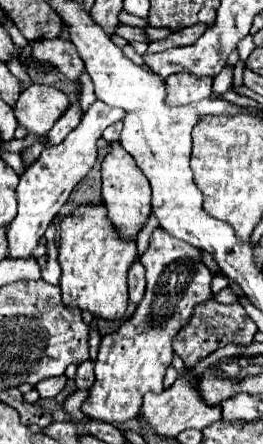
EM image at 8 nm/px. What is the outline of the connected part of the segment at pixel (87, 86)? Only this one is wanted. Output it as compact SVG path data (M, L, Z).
M83 72L83 74L81 74L79 77L79 82L82 85L81 95L79 98L79 104L82 109L82 118L84 113L97 98L94 93L93 82L87 72Z

